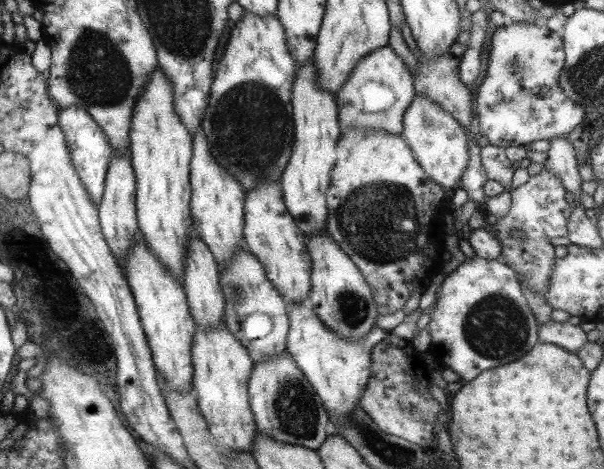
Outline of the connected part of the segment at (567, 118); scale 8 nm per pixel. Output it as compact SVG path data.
M507 22L502 27L494 27L491 34L493 37L487 75L474 100L477 106L477 119L481 125L479 131L484 137L484 143L507 148L512 145L524 146L539 139L575 135L585 117L585 108L567 98L560 87L559 79L566 59L561 34L550 31L543 22L537 25L535 22Z

